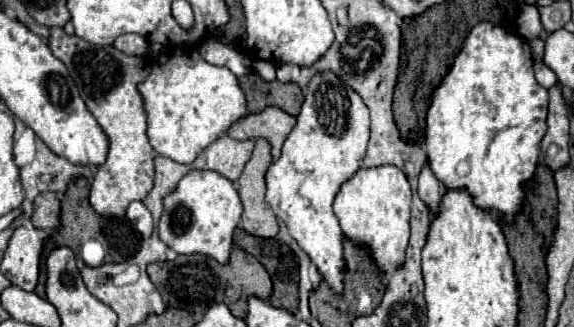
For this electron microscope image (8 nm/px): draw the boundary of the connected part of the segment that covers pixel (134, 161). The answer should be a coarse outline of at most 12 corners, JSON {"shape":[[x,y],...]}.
{"shape":[[51,28],[109,138],[91,206],[121,218],[153,188],[145,58]]}

